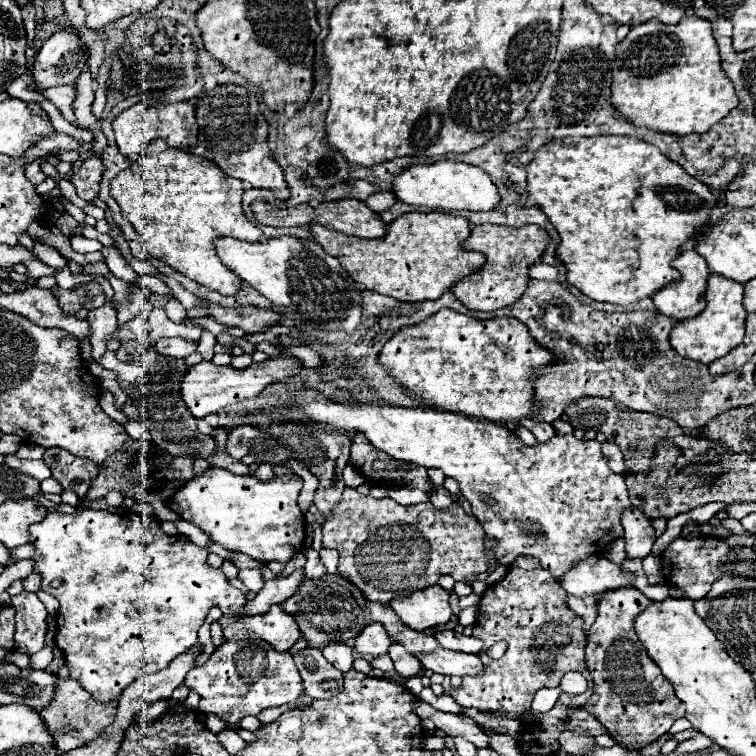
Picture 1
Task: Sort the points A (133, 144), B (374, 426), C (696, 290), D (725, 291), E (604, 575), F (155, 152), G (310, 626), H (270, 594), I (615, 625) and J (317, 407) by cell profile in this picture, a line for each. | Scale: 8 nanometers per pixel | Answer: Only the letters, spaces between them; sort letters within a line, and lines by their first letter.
A
B J
C
D
E
F
G
H
I

